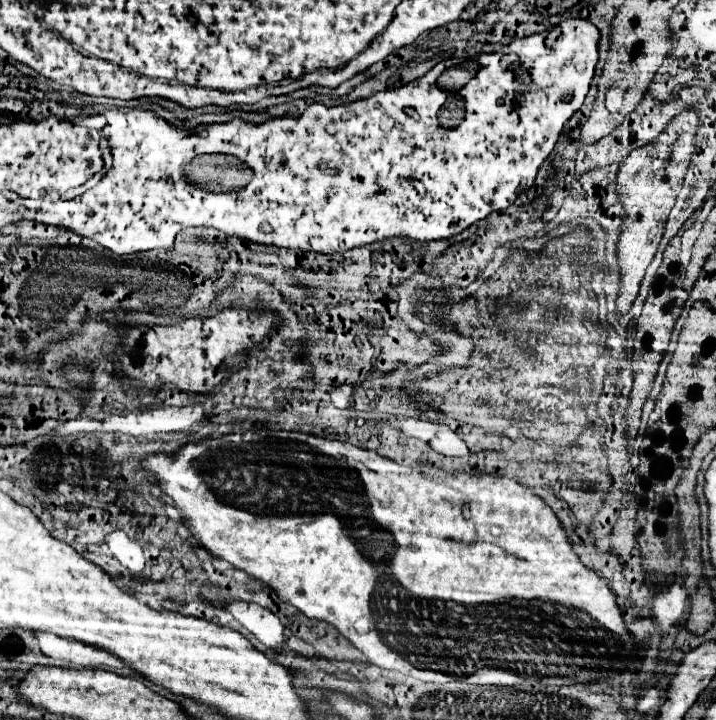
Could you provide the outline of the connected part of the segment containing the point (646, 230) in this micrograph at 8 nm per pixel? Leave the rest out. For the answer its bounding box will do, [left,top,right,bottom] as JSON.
[617,108,699,314]

